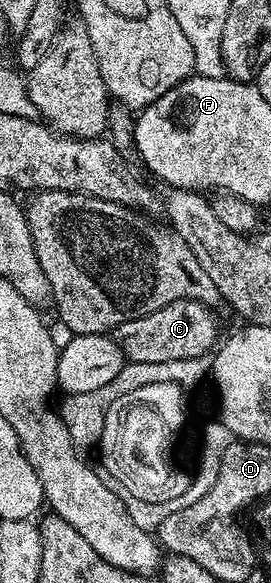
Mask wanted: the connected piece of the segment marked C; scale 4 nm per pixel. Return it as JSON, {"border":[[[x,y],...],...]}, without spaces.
{"border":[[[179,300],[170,306],[162,306],[162,310],[154,310],[154,314],[122,322],[114,329],[114,339],[116,345],[124,351],[125,359],[133,364],[204,358],[218,344],[216,320],[212,312],[213,309],[207,304],[200,304],[196,300]]]}

